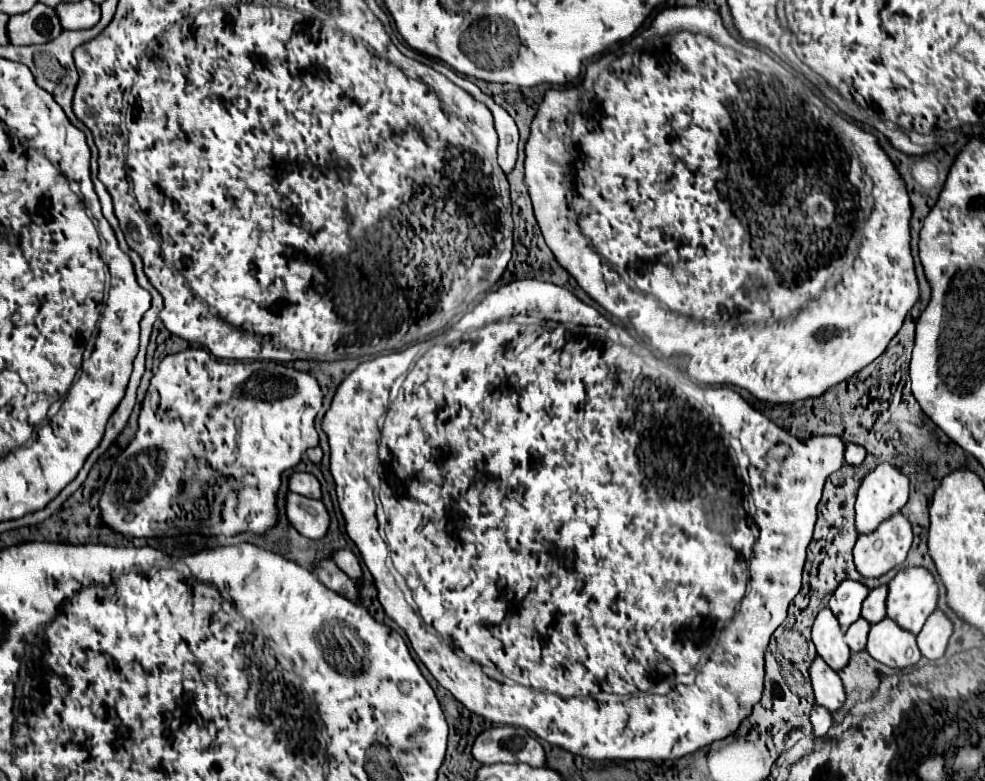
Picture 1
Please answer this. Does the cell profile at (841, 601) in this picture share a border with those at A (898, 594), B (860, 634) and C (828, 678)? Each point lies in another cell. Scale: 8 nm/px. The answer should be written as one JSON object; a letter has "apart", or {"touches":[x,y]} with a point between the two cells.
{"A":"apart","B":{"touches":[852,623]},"C":"apart"}

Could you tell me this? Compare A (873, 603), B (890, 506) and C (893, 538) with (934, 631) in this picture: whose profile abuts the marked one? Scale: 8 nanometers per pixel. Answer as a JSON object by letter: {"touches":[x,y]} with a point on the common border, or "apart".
{"A":"apart","B":"apart","C":"apart"}

